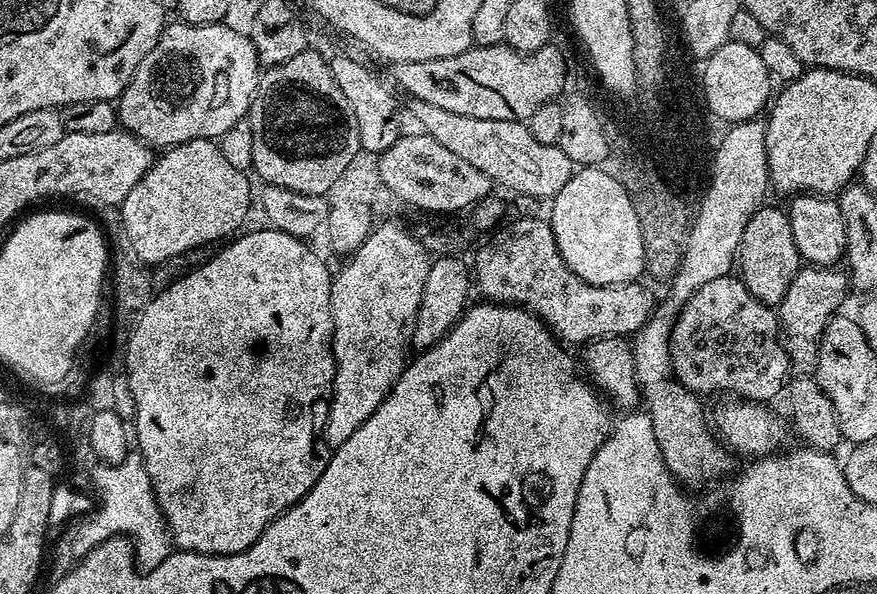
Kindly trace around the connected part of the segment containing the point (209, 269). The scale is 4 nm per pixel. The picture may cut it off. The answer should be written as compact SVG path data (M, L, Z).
M263 226L257 232L237 235L229 248L212 256L201 268L185 274L169 288L155 293L135 321L126 343L126 375L130 390L134 390L136 418L134 444L144 461L146 474L150 474L152 489L171 543L182 552L201 552L207 556L229 556L244 552L253 542L286 511L293 508L314 486L320 476L321 461L316 461L318 420L312 417L312 407L320 395L331 389L334 365L332 363L332 293L333 273L307 248L298 236L280 232L277 228Z

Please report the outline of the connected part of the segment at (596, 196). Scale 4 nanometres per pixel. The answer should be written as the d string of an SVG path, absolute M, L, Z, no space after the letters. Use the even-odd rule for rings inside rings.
M584 166L573 171L570 182L558 190L558 194L551 197L552 216L550 223L557 248L561 252L566 266L588 284L596 287L614 287L639 281L646 272L644 248L642 240L642 226L638 214L632 205L632 199L627 187L619 175L611 176L600 166Z

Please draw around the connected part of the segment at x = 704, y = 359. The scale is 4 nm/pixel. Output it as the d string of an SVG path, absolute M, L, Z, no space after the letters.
M736 274L714 278L714 282L706 282L706 286L693 295L696 301L687 304L687 311L682 311L684 320L675 319L680 329L672 330L672 349L676 351L676 363L672 365L675 379L693 394L724 392L720 394L757 402L772 402L779 392L781 395L790 380L790 357L783 343L778 342L782 333L777 309L754 298Z

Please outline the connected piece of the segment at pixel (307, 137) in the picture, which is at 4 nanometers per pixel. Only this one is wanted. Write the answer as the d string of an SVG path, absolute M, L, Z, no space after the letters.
M301 50L288 60L269 68L272 69L269 72L267 69L261 75L256 96L246 117L254 130L252 168L264 179L265 185L273 184L302 194L324 196L362 152L354 110L350 110L350 102L346 102L342 90L338 90L338 82L334 82L331 63L316 52Z

